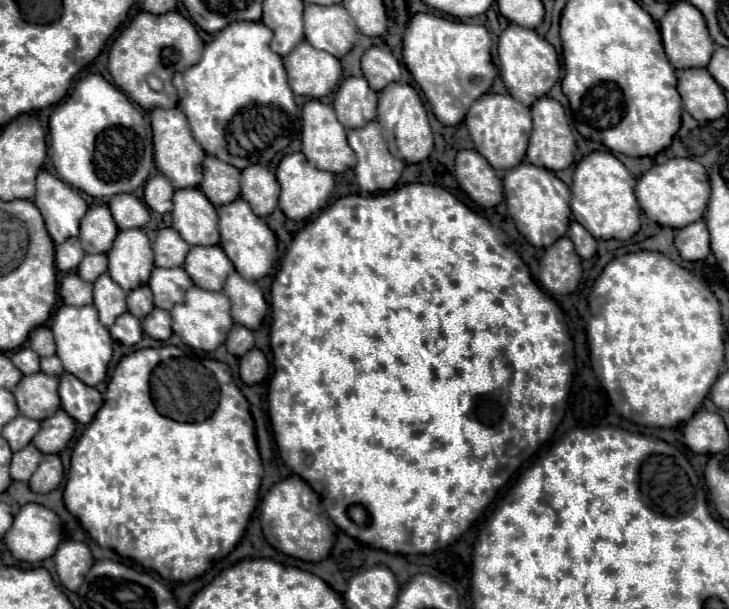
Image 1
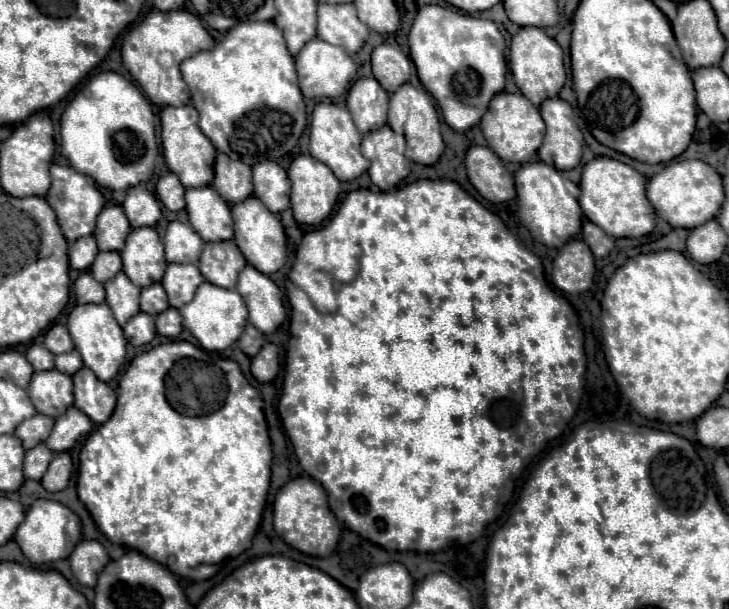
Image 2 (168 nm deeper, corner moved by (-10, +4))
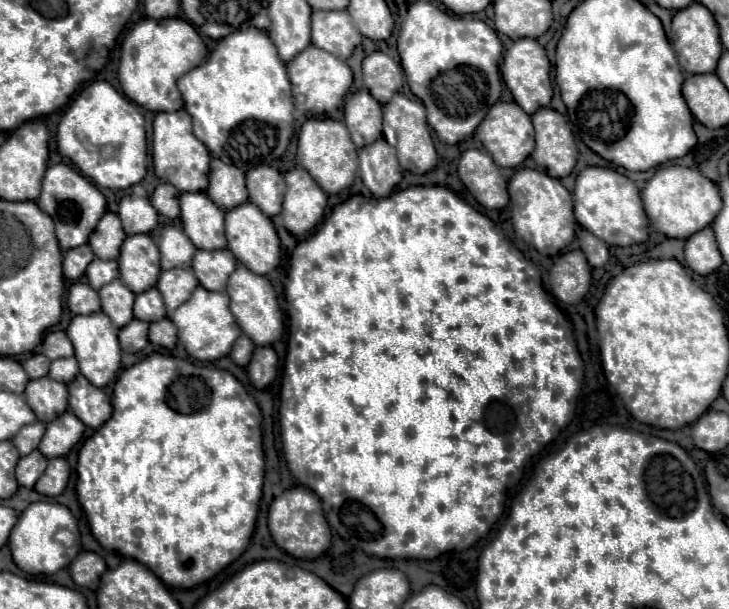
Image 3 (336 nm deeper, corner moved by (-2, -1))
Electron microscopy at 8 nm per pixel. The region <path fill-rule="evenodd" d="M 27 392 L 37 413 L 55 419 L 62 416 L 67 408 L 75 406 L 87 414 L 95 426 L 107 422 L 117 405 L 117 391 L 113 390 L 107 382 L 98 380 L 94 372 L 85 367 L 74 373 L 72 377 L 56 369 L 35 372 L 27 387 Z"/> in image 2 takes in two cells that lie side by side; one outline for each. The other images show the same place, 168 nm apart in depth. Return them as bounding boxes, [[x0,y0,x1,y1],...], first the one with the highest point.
[[74,367,117,426],[27,369,74,418]]

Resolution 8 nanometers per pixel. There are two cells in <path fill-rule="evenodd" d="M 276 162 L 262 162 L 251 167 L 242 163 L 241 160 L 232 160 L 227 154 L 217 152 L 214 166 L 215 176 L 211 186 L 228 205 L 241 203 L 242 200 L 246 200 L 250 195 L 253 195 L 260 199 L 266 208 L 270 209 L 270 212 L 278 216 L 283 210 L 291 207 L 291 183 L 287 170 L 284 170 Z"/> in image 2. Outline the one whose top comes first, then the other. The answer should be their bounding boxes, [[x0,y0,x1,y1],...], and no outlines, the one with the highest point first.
[[211,152,253,205],[253,161,291,215]]

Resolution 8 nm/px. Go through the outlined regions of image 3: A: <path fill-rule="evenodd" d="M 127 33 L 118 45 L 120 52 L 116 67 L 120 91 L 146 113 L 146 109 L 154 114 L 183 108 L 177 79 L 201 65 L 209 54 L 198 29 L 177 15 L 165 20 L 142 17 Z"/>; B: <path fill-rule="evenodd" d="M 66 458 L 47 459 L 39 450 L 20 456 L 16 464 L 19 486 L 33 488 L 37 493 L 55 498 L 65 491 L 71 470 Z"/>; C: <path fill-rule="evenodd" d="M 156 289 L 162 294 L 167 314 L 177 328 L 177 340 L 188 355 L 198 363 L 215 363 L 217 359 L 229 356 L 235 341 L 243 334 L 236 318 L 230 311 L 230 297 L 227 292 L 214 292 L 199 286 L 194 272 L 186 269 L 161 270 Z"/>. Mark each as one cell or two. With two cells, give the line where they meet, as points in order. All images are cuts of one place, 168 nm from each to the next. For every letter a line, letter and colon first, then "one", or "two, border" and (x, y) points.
A: one
B: two, border (48, 459), (43, 473), (35, 481), (34, 487)
C: two, border (199, 286), (185, 301), (170, 315)

